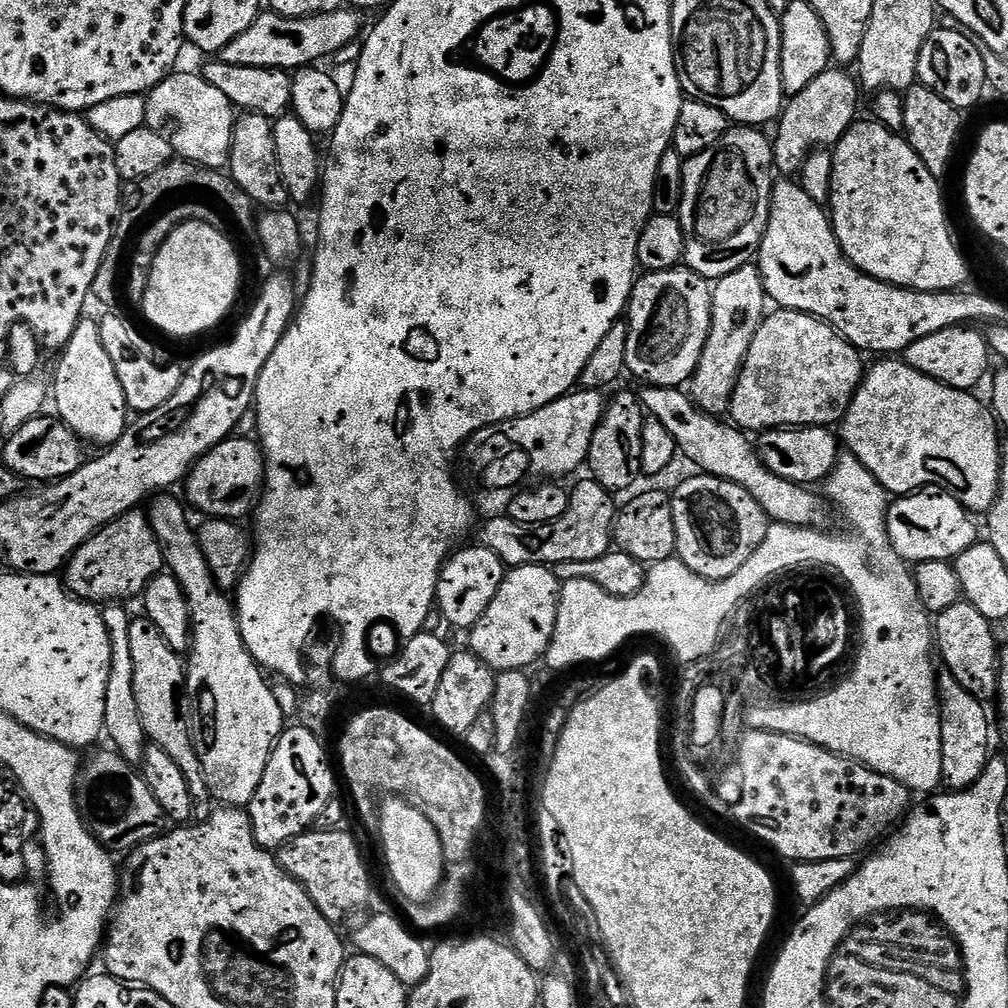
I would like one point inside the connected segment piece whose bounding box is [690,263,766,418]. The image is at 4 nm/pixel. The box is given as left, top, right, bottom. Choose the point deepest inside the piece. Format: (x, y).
(738, 299)

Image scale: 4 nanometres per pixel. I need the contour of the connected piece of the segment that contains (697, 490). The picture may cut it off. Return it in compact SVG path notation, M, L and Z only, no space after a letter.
M695 474L689 480L684 480L677 486L676 492L671 493L672 505L674 506L674 530L676 531L676 556L694 574L702 574L707 580L725 580L730 578L762 546L762 538L766 538L766 530L769 526L768 516L754 502L754 498L745 488L738 486L729 480L723 480L717 476L707 474Z

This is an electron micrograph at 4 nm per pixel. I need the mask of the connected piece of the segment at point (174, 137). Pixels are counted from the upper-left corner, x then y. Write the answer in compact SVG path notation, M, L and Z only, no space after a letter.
M179 72L169 74L158 87L147 93L144 123L170 142L179 159L189 160L202 168L223 169L228 163L237 109L233 108L230 98L210 86L203 75Z

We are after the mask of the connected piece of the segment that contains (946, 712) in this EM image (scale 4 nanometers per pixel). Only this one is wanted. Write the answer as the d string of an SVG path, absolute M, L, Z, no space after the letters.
M946 670L938 676L940 698L940 729L942 730L942 784L945 789L961 792L969 788L982 770L986 770L990 759L988 752L988 712L979 696L970 694Z

